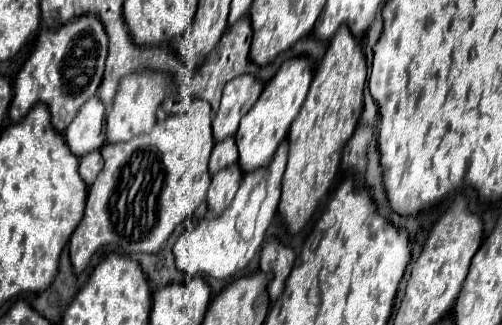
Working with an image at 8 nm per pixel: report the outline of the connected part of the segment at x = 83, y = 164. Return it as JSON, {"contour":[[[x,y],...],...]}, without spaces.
{"contour":[[[92,151],[84,157],[80,157],[80,165],[78,165],[78,173],[84,179],[86,185],[94,183],[94,179],[98,177],[98,173],[102,171],[102,155],[100,151]]]}

